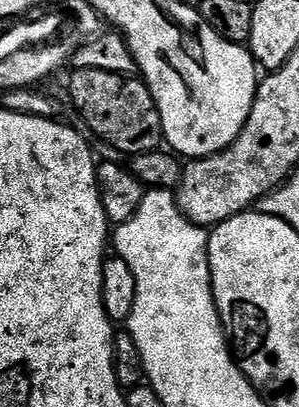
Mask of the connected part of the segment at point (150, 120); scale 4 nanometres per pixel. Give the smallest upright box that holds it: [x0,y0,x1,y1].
[70,68,163,158]

